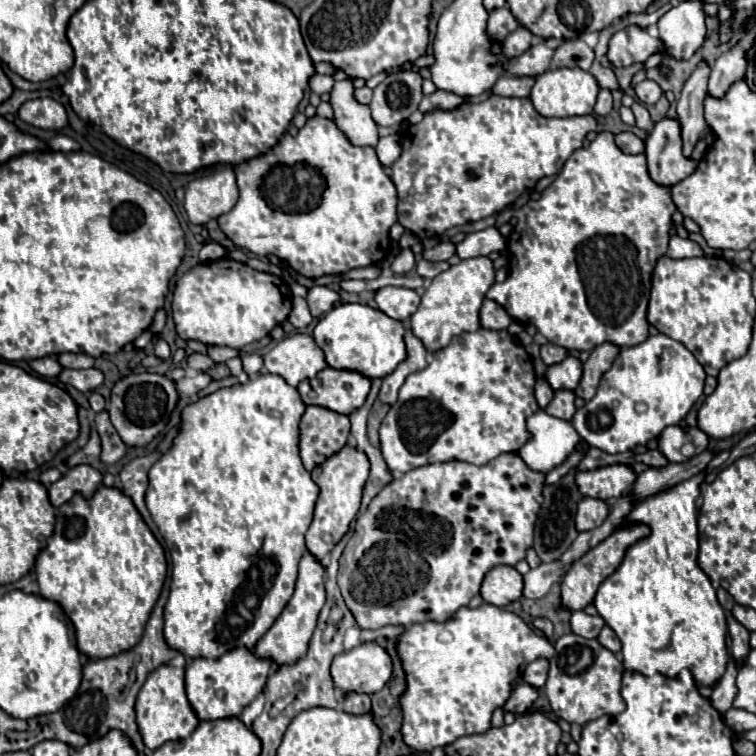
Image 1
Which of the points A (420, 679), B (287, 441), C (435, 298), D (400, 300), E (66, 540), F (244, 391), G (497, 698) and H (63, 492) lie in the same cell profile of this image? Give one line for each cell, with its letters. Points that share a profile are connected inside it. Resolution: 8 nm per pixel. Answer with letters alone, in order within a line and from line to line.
A G
B F
C
D
E
H

